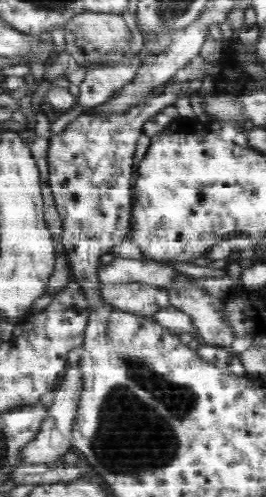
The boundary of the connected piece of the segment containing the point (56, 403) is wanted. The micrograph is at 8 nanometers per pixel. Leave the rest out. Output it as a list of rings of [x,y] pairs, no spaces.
[[[79,362],[67,367],[63,372],[64,380],[57,389],[53,390],[54,400],[46,410],[46,418],[42,420],[42,426],[34,440],[20,452],[22,462],[28,464],[49,464],[60,459],[72,447],[72,432],[76,420],[76,410],[82,394],[82,371],[79,370]]]

